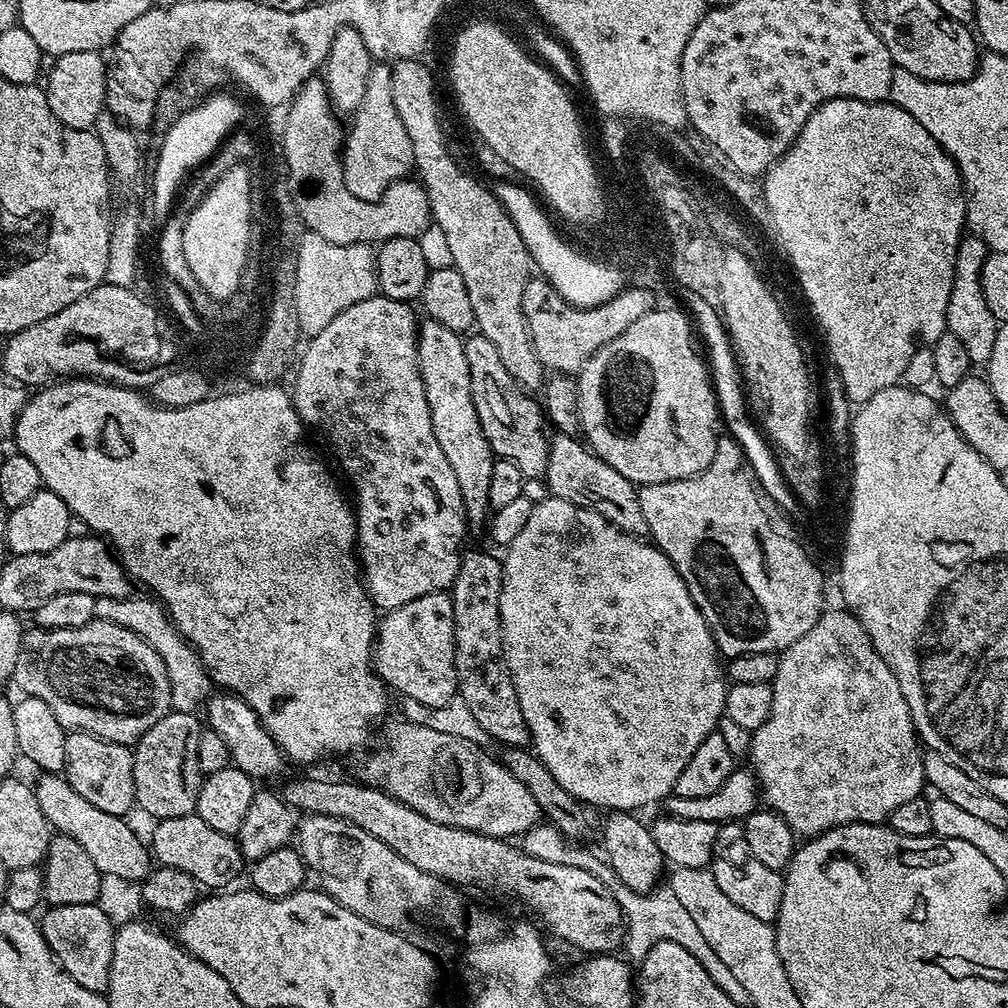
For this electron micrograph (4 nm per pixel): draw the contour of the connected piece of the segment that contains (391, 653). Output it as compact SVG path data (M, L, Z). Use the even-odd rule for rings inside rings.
M447 591L422 594L406 606L389 608L379 617L376 639L370 649L370 663L377 676L401 697L414 698L425 706L443 706L458 694L454 666L454 606Z

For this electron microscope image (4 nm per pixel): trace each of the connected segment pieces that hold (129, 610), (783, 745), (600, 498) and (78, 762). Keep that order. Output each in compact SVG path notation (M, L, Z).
M129 594L122 598L97 596L94 602L94 614L96 619L114 622L118 626L128 628L134 634L138 634L138 638L145 640L158 654L158 658L162 658L162 666L166 666L172 708L177 712L195 713L196 707L199 704L201 707L208 697L213 695L212 680L200 660L200 655L173 624L168 613L164 611L164 605L155 598L147 599L143 600L142 597L135 596L135 594Z
M821 611L818 622L798 642L779 653L778 674L773 678L771 686L774 694L774 702L770 706L770 718L762 722L755 732L751 733L748 744L748 760L753 772L756 773L756 781L760 783L760 795L763 803L771 811L779 814L782 819L792 827L793 832L800 838L811 838L828 832L831 828L846 826L847 824L884 824L888 816L902 802L910 802L910 798L921 795L925 791L926 781L924 778L924 767L922 766L922 741L916 735L916 727L910 714L910 706L906 706L906 698L902 698L902 686L898 686L898 678L894 678L894 670L886 666L886 662L874 650L866 630L853 616L851 611L828 612Z
M553 433L549 437L547 470L544 475L549 493L563 501L574 502L583 508L592 508L601 513L624 533L641 538L648 536L648 527L639 505L637 485L624 478L618 470L598 458L585 443L577 437Z
M68 732L66 735L66 762L62 773L65 780L91 802L98 810L106 810L106 814L127 817L128 811L136 804L134 790L134 758L133 749L127 744L110 742L85 732Z

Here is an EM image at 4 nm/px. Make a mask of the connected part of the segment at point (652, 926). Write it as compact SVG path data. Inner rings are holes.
M539 822L522 837L523 851L530 853L534 858L542 858L542 862L558 862L558 866L578 866L578 870L590 870L594 878L601 880L611 890L626 921L622 952L629 961L643 962L646 954L650 954L650 950L658 946L660 940L678 942L678 946L690 950L690 954L694 954L694 958L698 958L698 962L706 966L706 974L710 974L710 978L714 978L714 982L718 982L718 986L722 986L722 990L726 990L726 994L730 994L734 1002L742 1006L748 1004L746 990L738 983L738 978L734 978L734 973L725 966L722 958L718 958L718 954L710 950L706 937L698 931L694 918L690 918L690 913L682 906L682 902L678 902L672 888L657 886L651 892L630 890L599 855L596 857L590 849L579 848L576 844L579 843L563 836L554 825L547 822Z

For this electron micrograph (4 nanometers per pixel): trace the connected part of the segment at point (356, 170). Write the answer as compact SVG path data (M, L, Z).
M373 63L370 78L366 82L366 94L360 103L360 109L351 117L352 129L347 129L342 144L344 161L344 181L359 200L379 201L385 190L397 182L403 181L407 172L414 168L414 150L410 134L394 108L392 93L392 70L387 63Z

